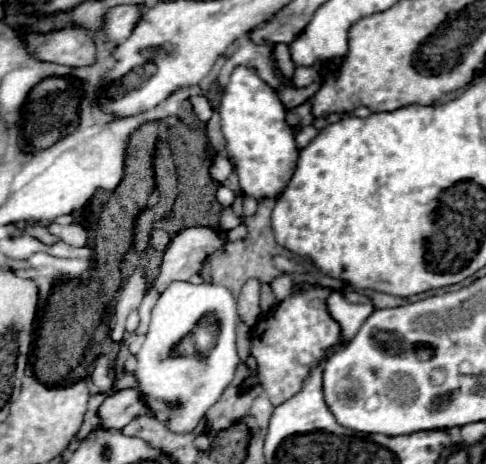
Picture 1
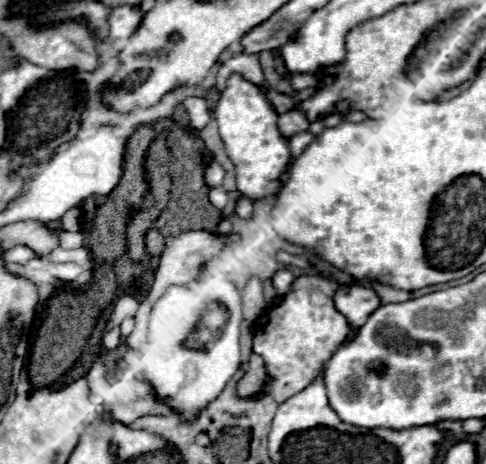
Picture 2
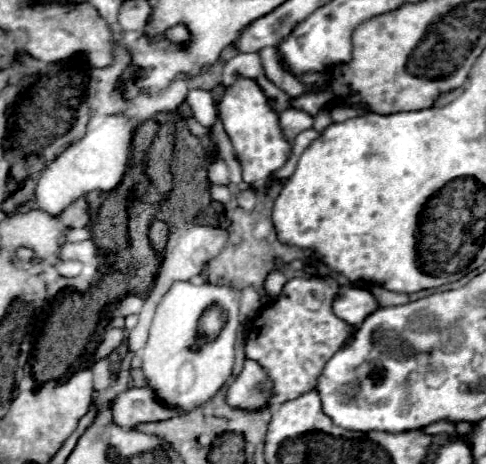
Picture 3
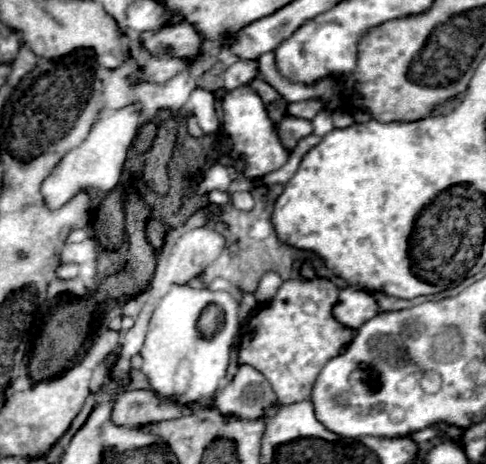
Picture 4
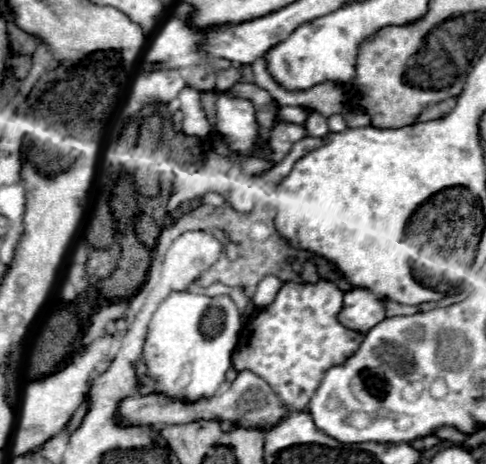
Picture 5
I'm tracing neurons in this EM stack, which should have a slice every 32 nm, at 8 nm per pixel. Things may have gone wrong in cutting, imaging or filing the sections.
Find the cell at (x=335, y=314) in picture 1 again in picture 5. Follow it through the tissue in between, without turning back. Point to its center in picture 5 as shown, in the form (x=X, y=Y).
(x=363, y=310)

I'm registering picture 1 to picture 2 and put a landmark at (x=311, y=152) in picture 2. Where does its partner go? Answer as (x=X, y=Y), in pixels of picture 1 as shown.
(x=315, y=147)

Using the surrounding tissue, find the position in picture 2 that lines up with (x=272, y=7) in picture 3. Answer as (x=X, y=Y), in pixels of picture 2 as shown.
(x=268, y=11)

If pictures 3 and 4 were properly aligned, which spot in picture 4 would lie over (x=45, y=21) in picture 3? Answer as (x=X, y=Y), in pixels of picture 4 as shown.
(x=48, y=20)

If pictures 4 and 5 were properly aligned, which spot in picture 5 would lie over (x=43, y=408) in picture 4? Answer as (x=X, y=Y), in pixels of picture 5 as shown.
(x=36, y=410)

